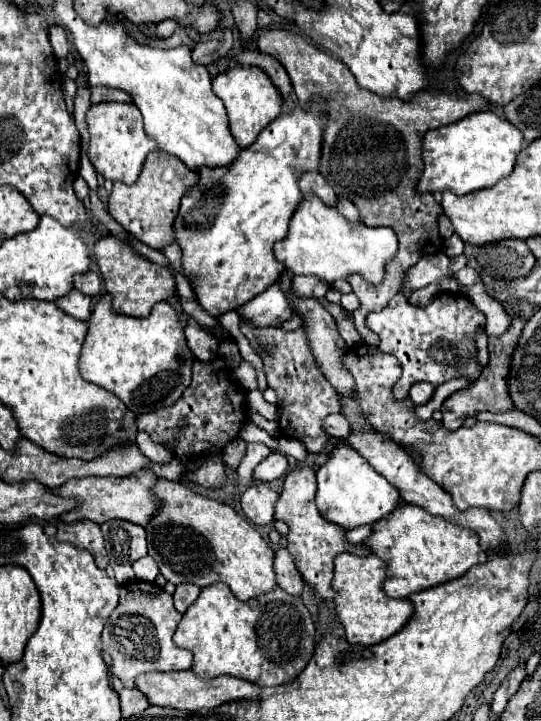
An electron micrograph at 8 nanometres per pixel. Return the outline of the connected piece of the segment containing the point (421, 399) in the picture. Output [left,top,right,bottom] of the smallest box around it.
[410,383,434,405]

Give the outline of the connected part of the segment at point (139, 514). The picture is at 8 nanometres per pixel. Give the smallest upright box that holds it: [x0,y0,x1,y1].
[50,469,158,525]

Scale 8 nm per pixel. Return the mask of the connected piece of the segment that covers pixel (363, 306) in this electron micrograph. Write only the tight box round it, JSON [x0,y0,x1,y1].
[256,29,488,347]

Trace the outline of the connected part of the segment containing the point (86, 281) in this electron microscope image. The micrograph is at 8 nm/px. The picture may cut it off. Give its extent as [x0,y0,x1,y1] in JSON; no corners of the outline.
[74,271,102,295]

